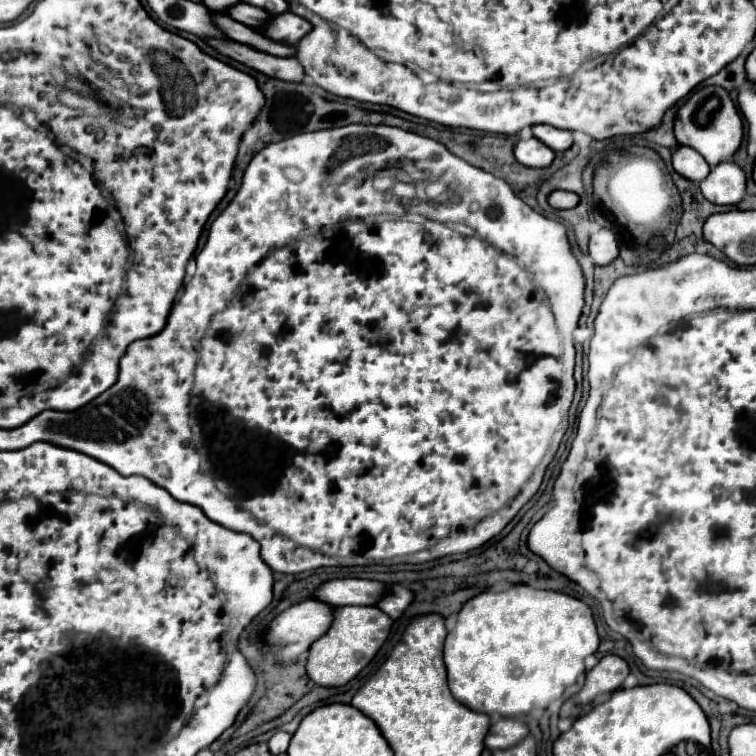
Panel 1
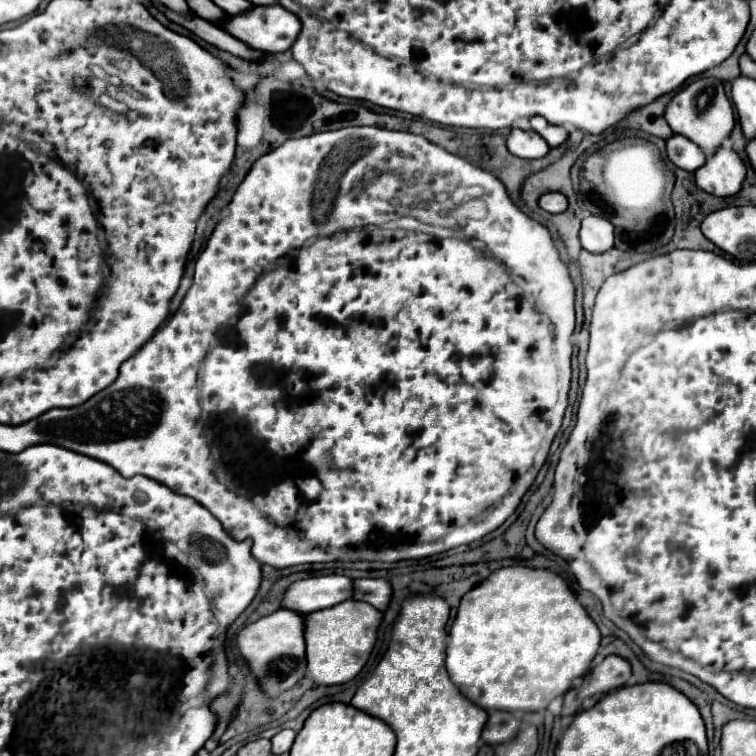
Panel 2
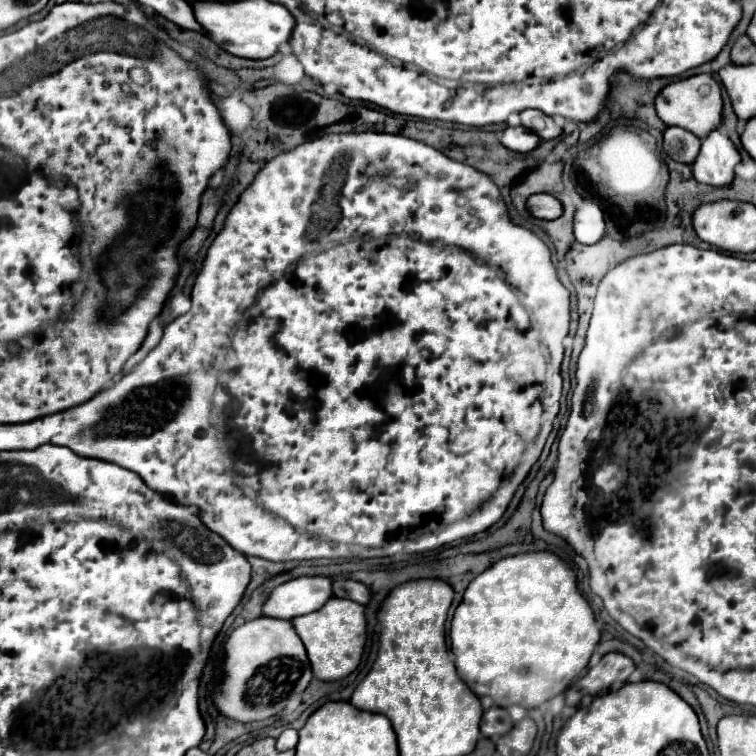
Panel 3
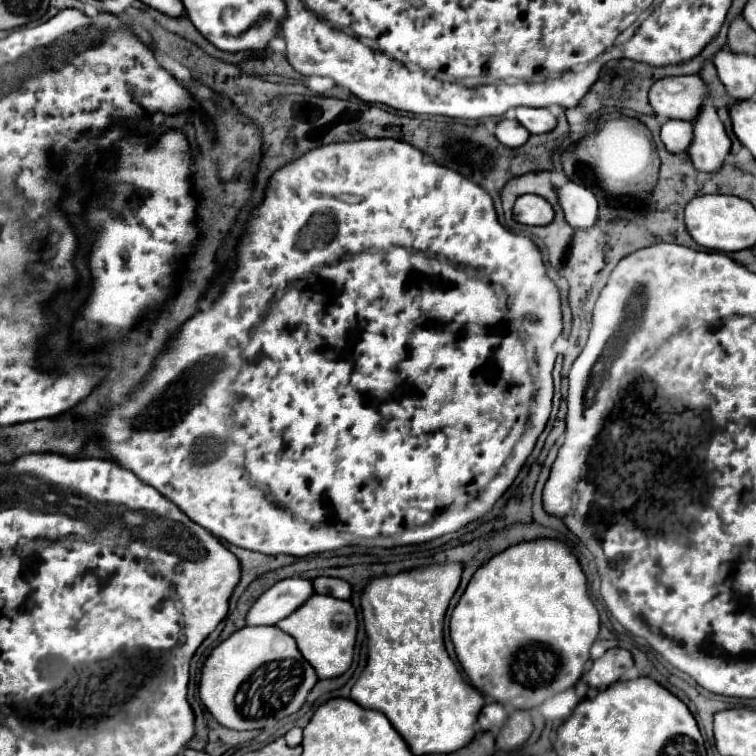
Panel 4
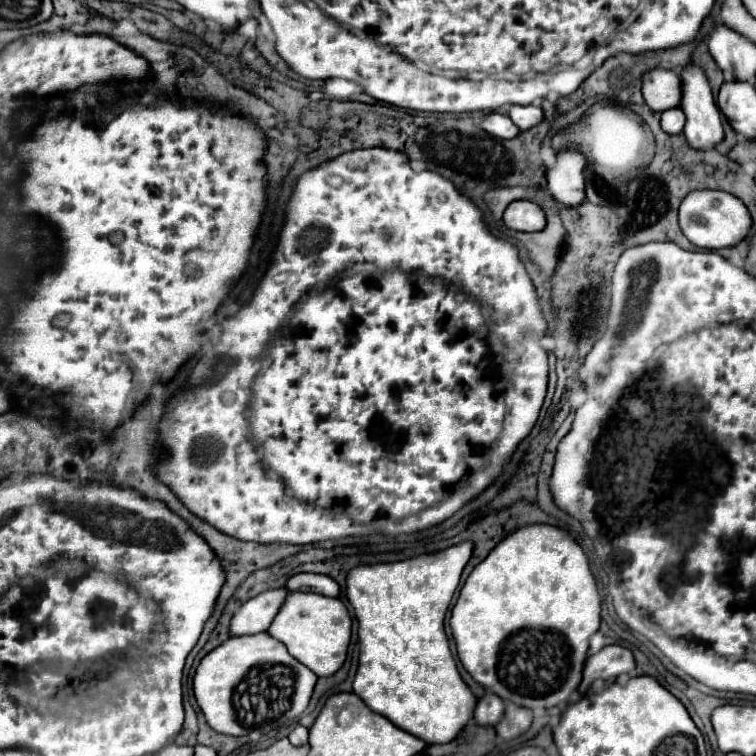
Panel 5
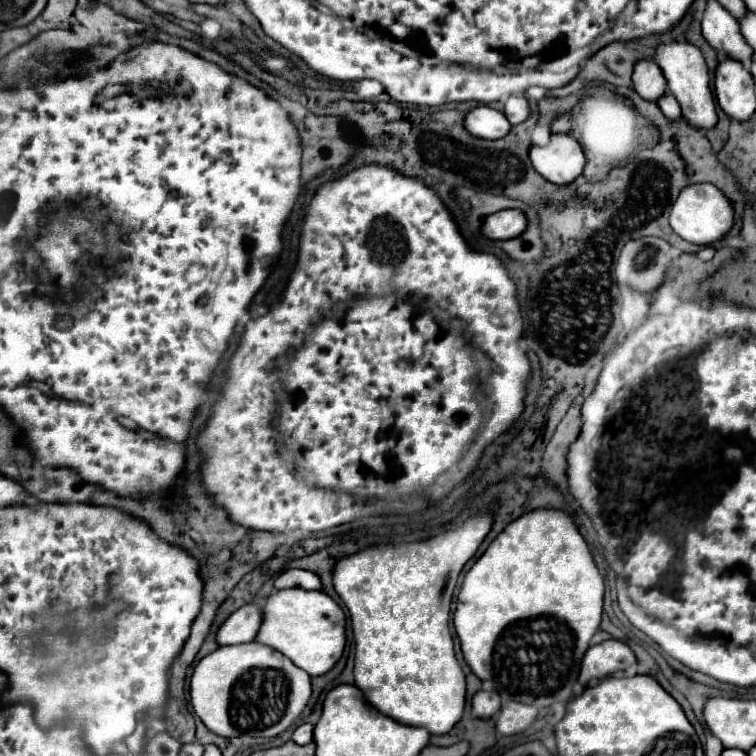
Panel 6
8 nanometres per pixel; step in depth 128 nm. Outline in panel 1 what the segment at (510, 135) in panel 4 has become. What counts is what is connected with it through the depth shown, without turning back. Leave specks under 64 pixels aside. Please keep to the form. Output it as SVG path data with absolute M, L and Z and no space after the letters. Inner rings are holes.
M534 136L528 140L518 140L514 144L514 156L520 164L532 168L546 168L554 160L554 150L536 140Z

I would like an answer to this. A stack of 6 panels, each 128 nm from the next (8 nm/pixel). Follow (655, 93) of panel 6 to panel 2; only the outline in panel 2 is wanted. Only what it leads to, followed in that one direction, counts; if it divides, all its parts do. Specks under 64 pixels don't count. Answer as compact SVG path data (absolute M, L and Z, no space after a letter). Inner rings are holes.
M698 78L680 90L666 106L664 118L674 134L682 134L698 144L706 154L712 154L734 128L734 110L724 94L724 86L718 78Z

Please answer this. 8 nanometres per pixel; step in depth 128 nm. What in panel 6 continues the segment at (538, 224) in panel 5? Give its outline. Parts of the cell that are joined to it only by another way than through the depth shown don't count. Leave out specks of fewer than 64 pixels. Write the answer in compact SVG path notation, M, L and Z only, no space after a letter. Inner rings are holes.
M502 210L488 218L480 226L480 232L488 240L510 240L526 228L526 216L520 210Z

